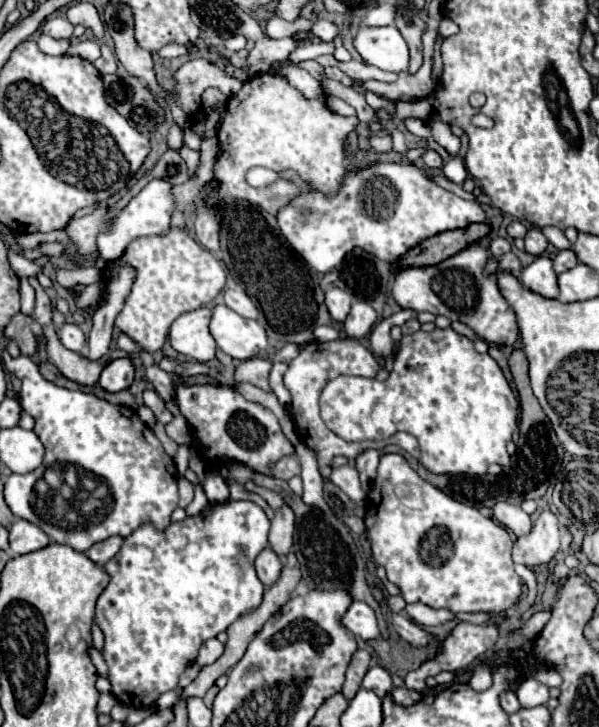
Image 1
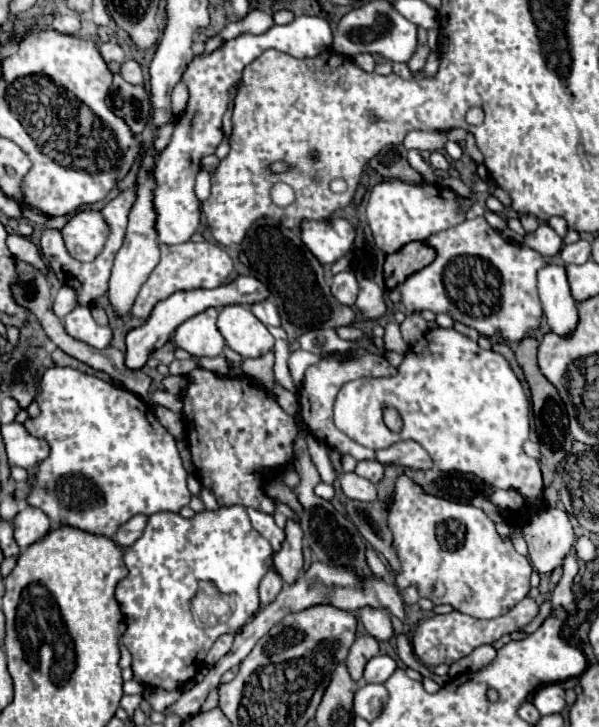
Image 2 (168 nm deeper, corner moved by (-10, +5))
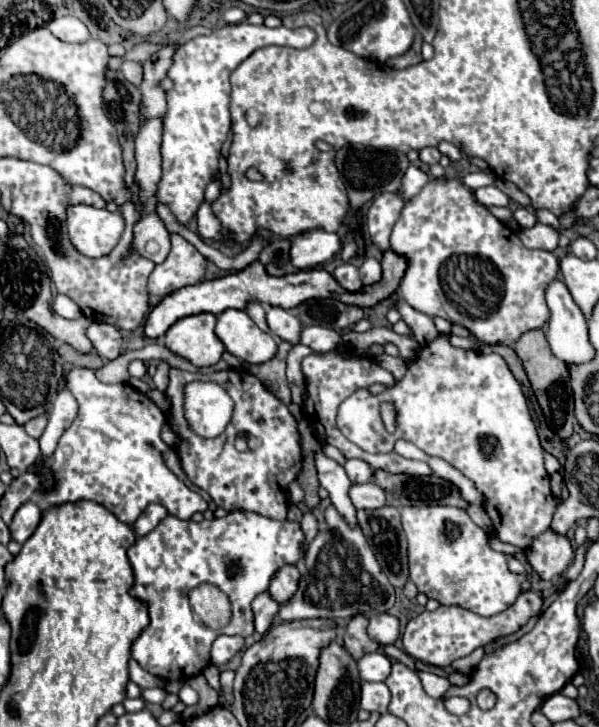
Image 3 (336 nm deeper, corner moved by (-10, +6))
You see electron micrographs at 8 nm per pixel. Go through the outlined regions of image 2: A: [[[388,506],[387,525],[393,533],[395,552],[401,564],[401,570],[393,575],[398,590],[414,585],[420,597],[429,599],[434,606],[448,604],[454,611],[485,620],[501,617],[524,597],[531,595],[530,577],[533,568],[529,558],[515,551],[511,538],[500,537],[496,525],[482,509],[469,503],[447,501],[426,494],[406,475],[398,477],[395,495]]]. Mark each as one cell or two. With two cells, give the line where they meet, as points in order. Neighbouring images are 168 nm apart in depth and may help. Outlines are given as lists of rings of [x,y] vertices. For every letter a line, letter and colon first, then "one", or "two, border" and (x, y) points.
A: one

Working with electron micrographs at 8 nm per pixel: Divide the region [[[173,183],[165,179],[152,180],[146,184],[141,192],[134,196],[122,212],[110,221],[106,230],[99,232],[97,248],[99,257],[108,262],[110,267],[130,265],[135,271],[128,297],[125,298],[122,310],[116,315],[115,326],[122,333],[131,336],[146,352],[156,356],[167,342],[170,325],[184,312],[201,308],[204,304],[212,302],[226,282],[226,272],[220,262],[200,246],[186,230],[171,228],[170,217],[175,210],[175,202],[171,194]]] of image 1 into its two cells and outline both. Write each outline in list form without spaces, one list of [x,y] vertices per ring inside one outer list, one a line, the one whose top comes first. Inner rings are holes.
[[[165,179],[152,180],[146,184],[141,192],[134,196],[122,212],[110,221],[106,230],[99,232],[97,237],[97,248],[99,257],[106,262],[112,262],[122,257],[124,250],[132,240],[140,237],[152,237],[154,235],[167,234],[170,231],[170,217],[175,210],[175,202],[171,194],[173,183]]]
[[[170,227],[167,234],[132,240],[122,257],[108,265],[130,265],[135,271],[128,297],[125,298],[122,310],[116,315],[115,326],[154,356],[159,354],[167,342],[172,322],[184,312],[212,302],[226,282],[226,272],[220,262],[186,230],[178,227]]]

